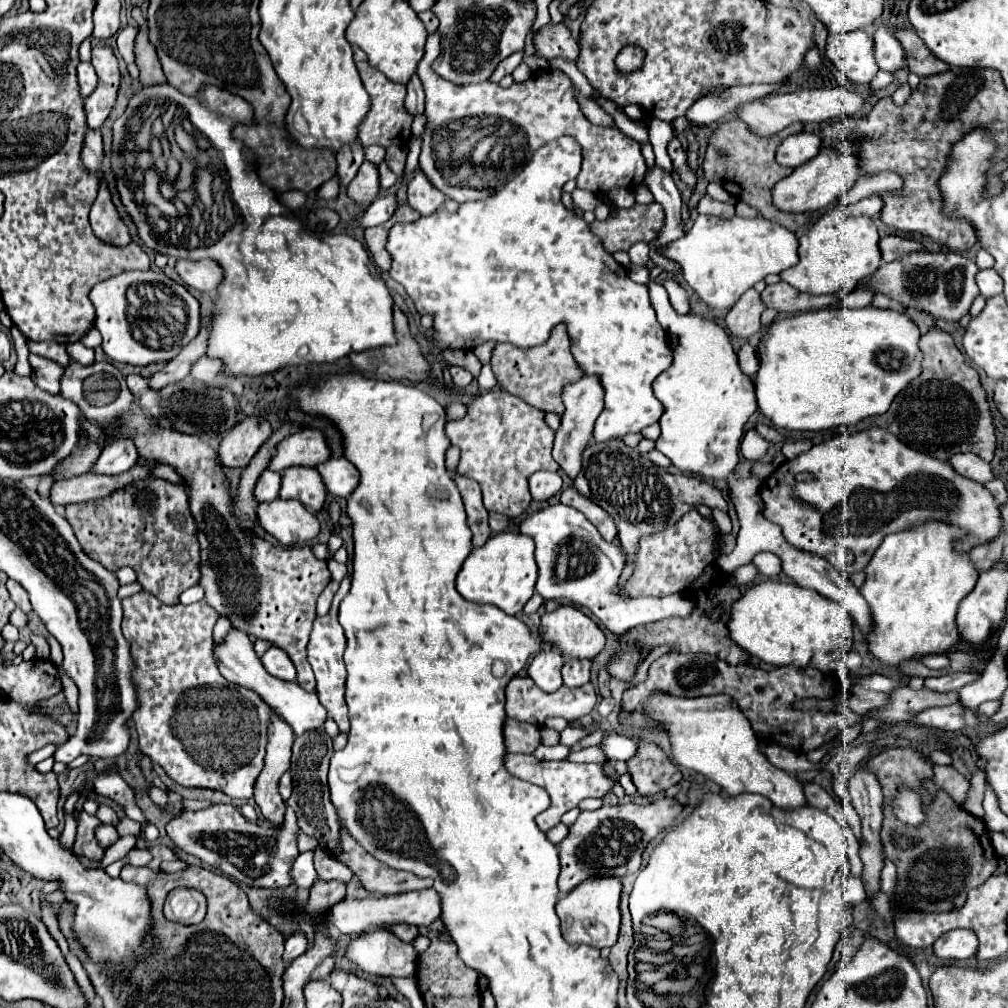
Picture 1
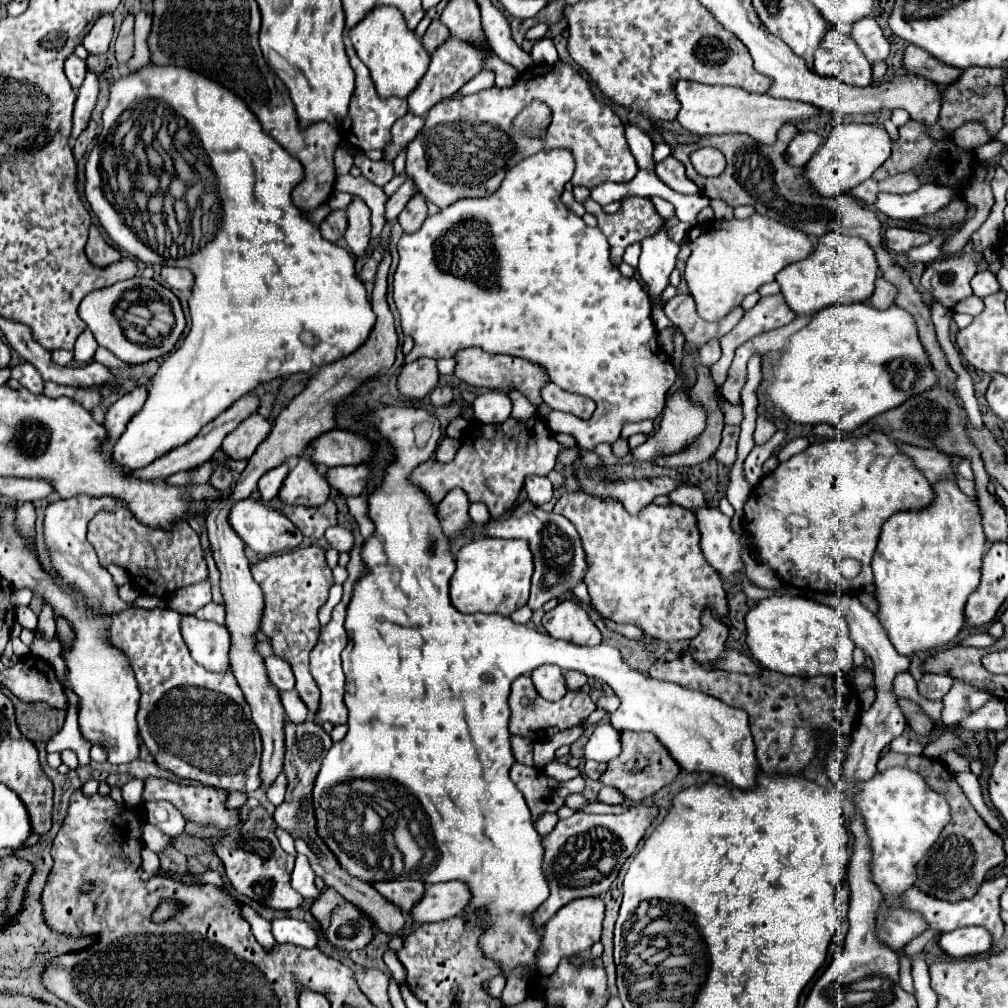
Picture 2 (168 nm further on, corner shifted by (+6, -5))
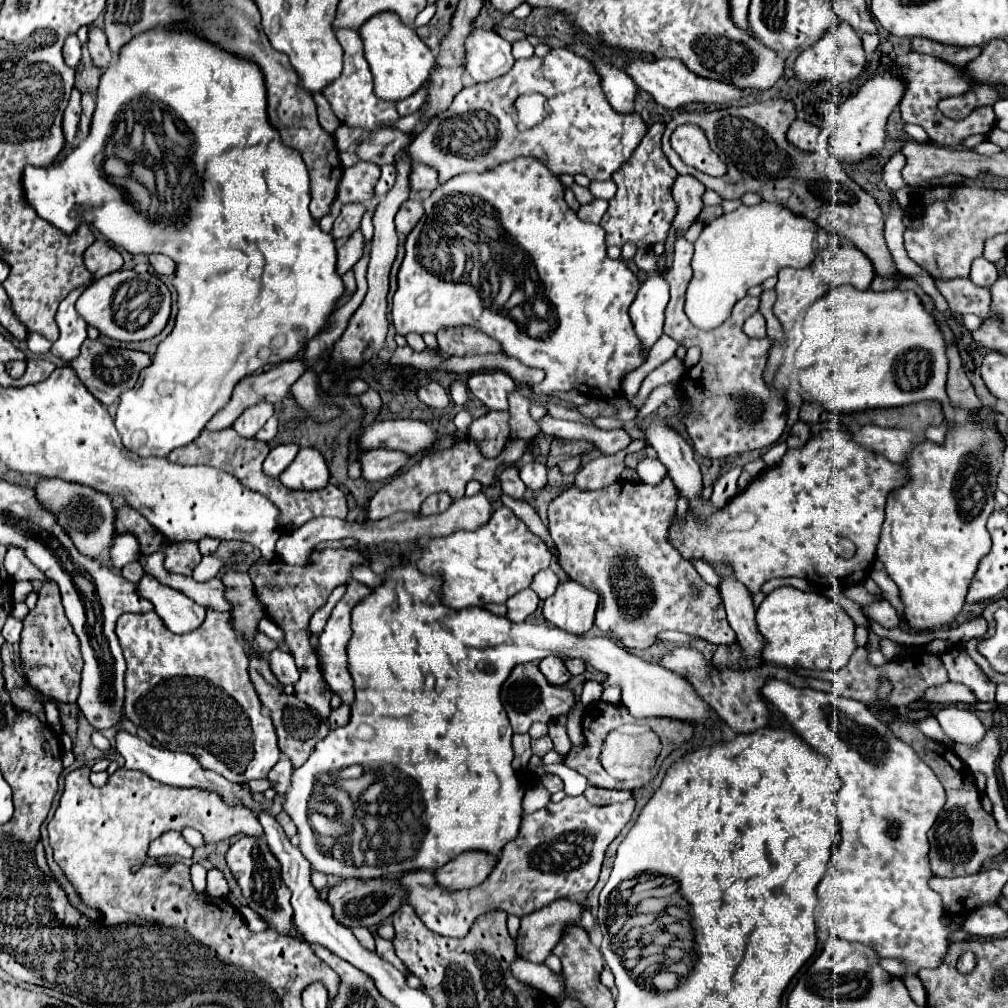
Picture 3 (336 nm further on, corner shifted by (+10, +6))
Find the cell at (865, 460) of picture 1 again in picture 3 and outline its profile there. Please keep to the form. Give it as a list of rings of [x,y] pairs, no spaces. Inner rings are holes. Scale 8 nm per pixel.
[[[821,431],[811,435],[803,447],[787,449],[781,463],[765,469],[759,477],[755,477],[747,489],[739,491],[723,509],[719,509],[713,517],[707,519],[705,525],[699,525],[689,513],[679,523],[673,519],[673,529],[669,531],[669,541],[681,549],[681,555],[703,557],[709,565],[713,563],[729,563],[735,569],[739,581],[757,593],[759,587],[773,577],[803,577],[809,583],[815,583],[819,589],[829,587],[849,587],[863,583],[867,573],[875,561],[875,547],[879,541],[879,533],[875,529],[883,523],[883,507],[885,497],[903,485],[909,483],[909,471],[905,465],[891,463],[859,445],[851,431]],[[833,537],[847,537],[855,543],[857,553],[845,561],[839,559],[833,549],[827,545]]]

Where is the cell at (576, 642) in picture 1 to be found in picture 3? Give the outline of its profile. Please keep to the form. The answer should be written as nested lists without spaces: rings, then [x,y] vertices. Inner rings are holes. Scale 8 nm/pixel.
[[[567,581],[557,587],[555,595],[545,599],[543,617],[563,631],[585,635],[593,625],[597,601],[597,593],[583,589],[583,585],[575,581]]]

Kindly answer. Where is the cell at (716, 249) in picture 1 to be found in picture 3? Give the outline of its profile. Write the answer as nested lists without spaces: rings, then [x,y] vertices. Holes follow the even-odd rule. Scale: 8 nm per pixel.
[[[763,201],[753,207],[741,205],[739,209],[735,209],[731,213],[723,213],[721,217],[707,223],[703,227],[699,239],[695,241],[693,279],[687,289],[685,313],[693,321],[693,325],[697,325],[699,329],[715,329],[729,317],[733,305],[747,295],[749,287],[761,285],[767,277],[777,275],[777,271],[783,267],[805,267],[813,261],[813,257],[821,249],[825,249],[829,245],[839,245],[839,243],[843,243],[841,237],[835,237],[833,233],[823,231],[821,227],[813,225],[813,221],[809,221],[805,217],[797,217],[795,213],[791,213],[789,209],[785,209],[781,205]]]

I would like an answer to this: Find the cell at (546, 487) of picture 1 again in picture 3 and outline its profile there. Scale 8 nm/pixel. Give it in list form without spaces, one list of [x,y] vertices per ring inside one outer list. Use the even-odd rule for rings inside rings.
[[[531,461],[521,469],[521,479],[531,491],[539,491],[547,485],[547,467],[539,461]]]

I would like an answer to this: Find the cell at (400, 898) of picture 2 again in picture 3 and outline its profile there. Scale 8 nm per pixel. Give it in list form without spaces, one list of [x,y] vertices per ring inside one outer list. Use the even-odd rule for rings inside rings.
[[[583,795],[565,797],[523,817],[519,839],[503,849],[501,859],[481,885],[447,893],[435,885],[431,871],[409,871],[399,877],[399,887],[405,891],[405,903],[415,909],[427,929],[447,937],[463,937],[481,913],[495,909],[525,917],[559,897],[583,899],[599,881],[605,851],[629,823],[633,811],[633,797],[603,807],[591,805]]]

